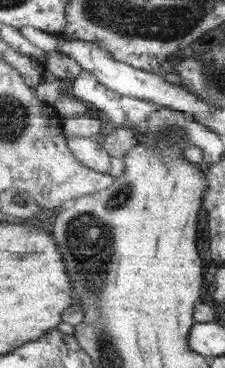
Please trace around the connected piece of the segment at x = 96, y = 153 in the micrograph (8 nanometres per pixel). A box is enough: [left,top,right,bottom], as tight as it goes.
[68,136,111,174]

